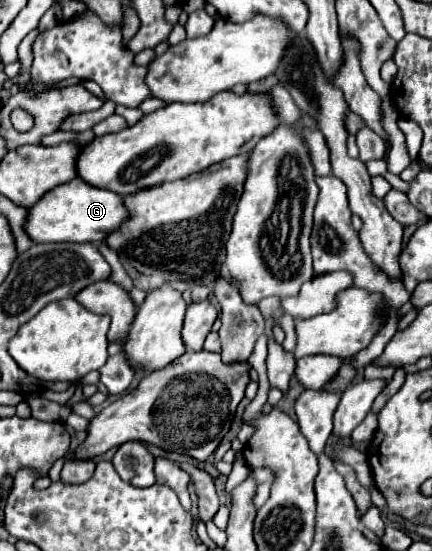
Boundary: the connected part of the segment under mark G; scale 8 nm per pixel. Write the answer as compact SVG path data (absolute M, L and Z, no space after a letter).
M72 179L70 183L58 185L48 191L36 205L28 209L26 233L36 243L58 243L58 241L72 241L72 243L100 243L106 241L108 233L116 231L124 221L128 221L130 211L124 205L124 197L88 185L84 179Z

